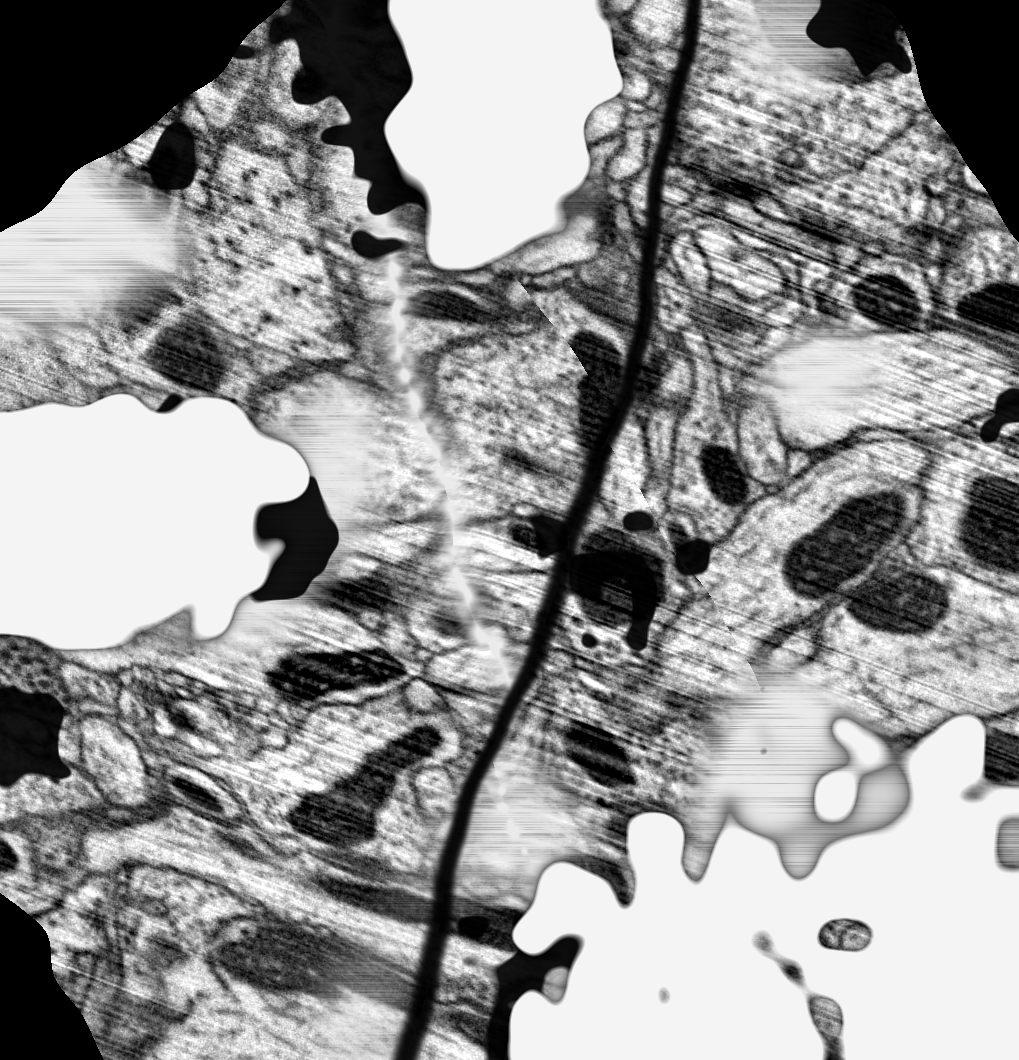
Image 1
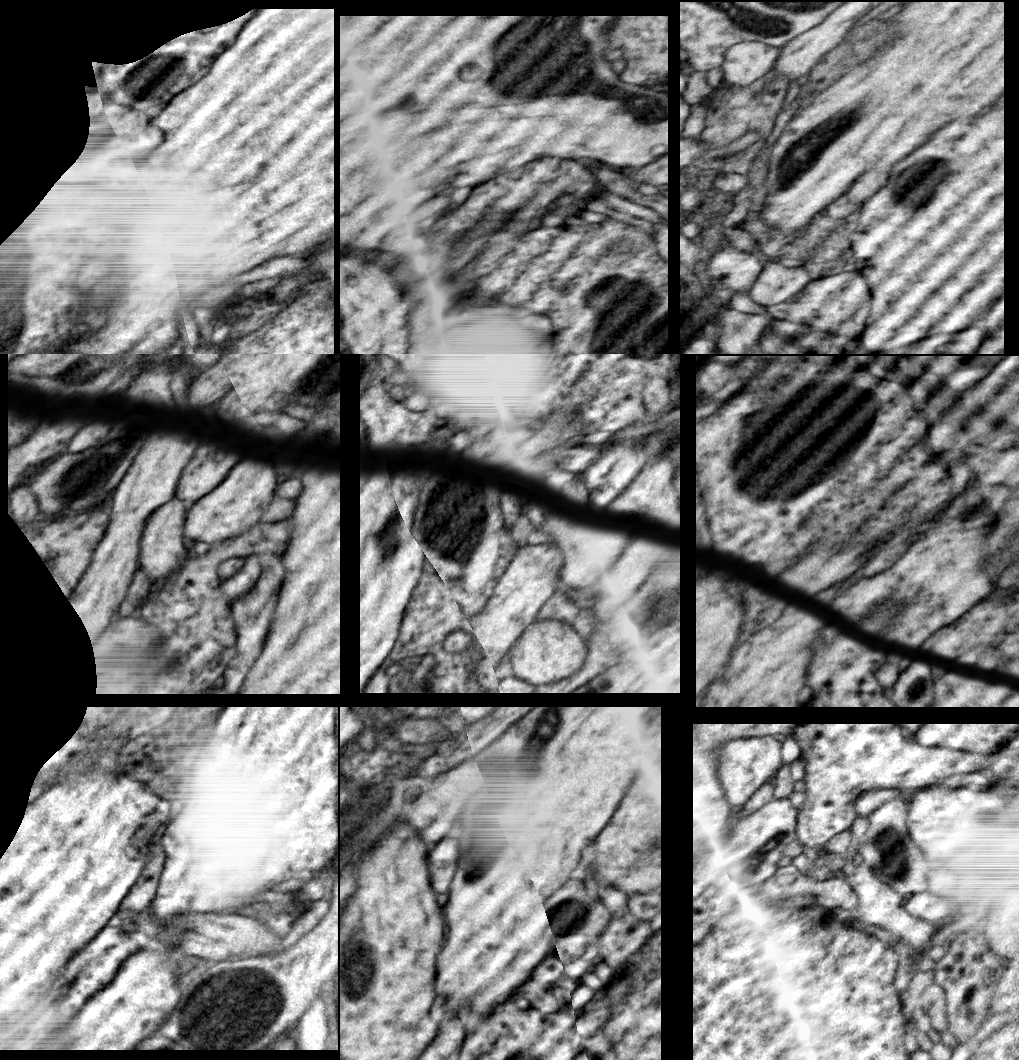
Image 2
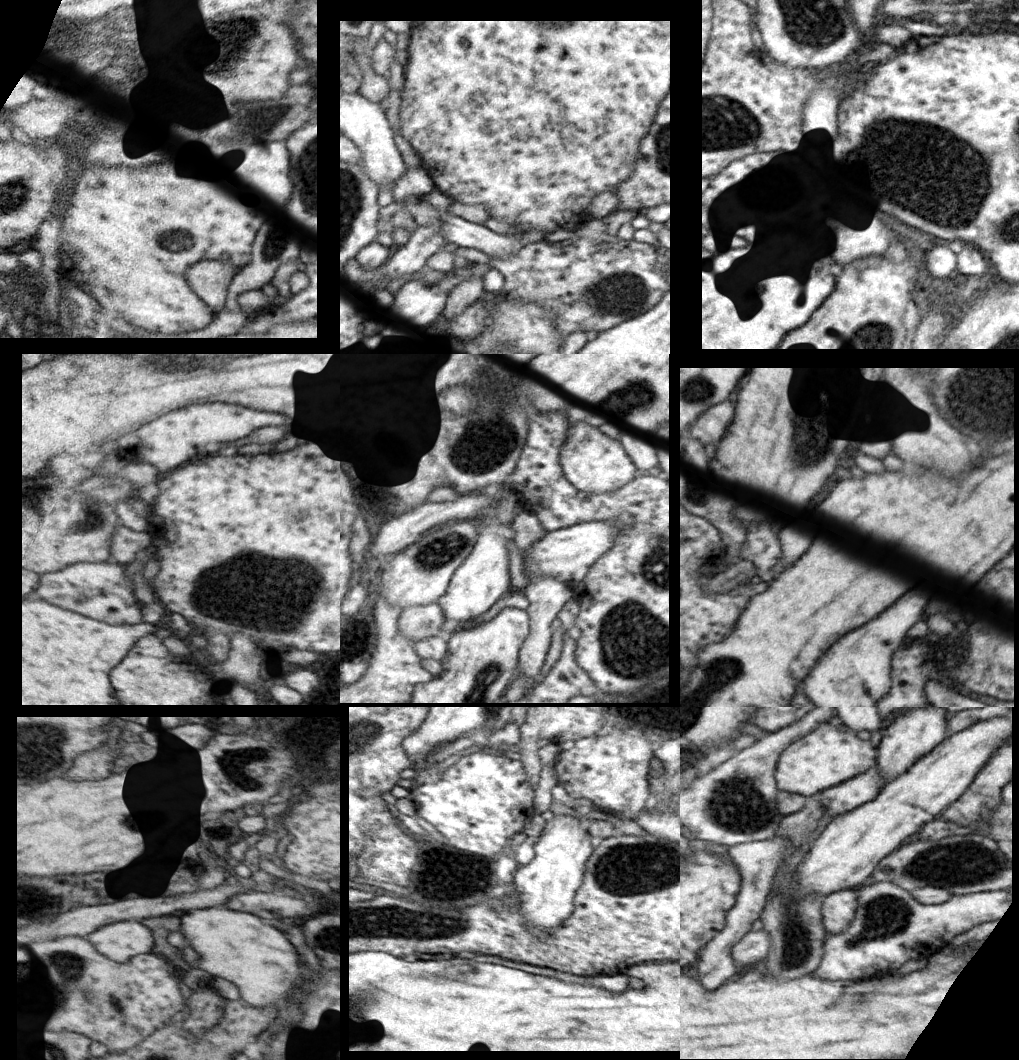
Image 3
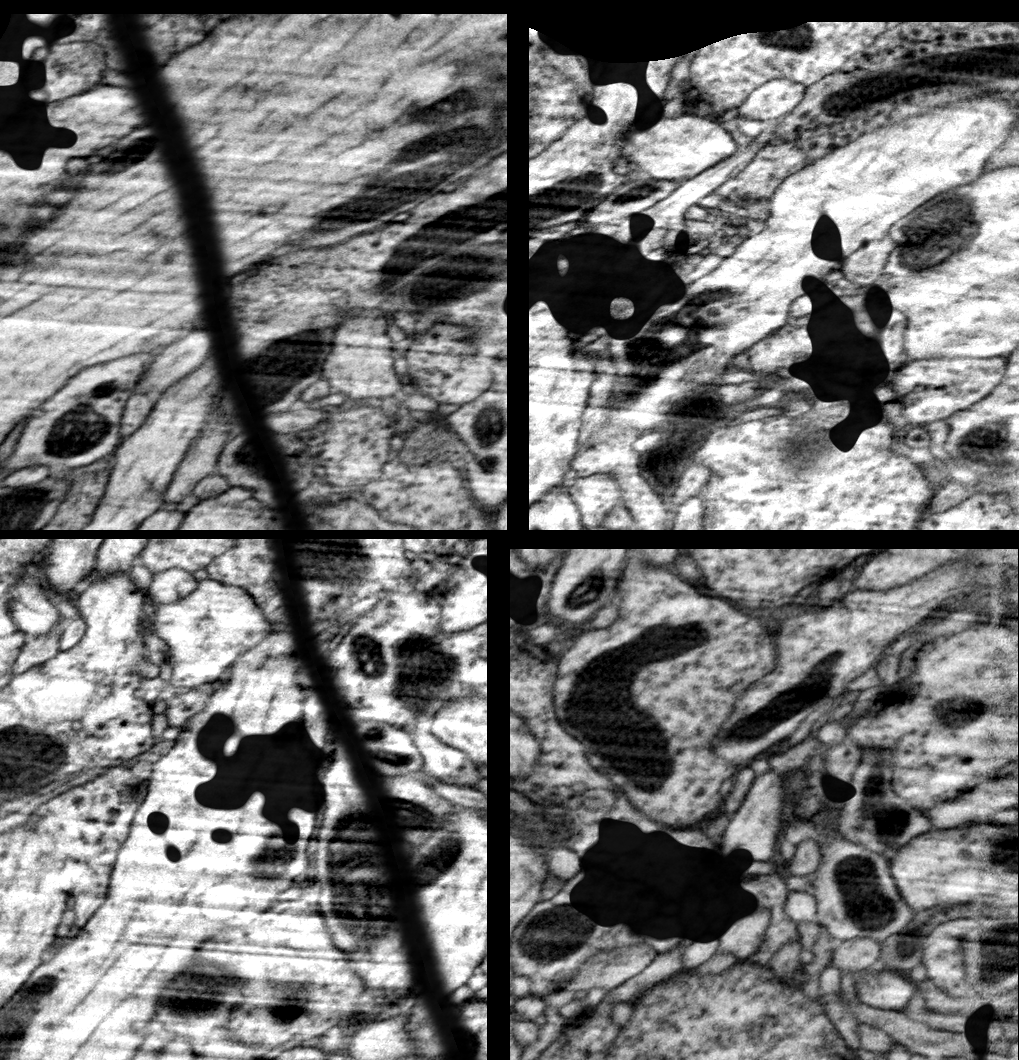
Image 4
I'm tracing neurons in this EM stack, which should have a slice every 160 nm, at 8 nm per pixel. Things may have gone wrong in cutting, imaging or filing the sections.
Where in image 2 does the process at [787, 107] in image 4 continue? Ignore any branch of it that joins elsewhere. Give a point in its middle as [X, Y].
[745, 63]

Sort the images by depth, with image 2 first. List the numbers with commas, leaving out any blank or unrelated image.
2, 3, 4, 1

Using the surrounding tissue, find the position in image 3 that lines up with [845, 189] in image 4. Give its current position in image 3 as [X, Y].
[98, 820]

